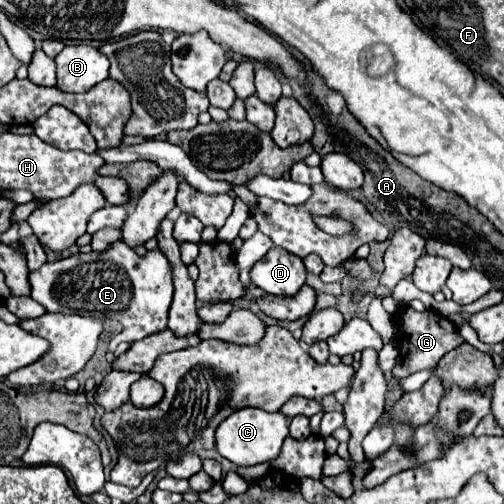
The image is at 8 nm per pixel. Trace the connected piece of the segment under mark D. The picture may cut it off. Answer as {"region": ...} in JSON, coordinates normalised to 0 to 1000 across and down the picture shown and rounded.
{"region":[[[538,492],[498,536],[498,560],[546,587],[581,587],[605,563],[605,552],[609,536],[601,516],[562,492]]]}

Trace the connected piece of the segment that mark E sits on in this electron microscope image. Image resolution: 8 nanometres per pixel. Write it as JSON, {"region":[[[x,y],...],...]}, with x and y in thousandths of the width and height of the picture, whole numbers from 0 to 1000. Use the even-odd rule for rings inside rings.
{"region":[[[248,480],[220,484],[208,500],[177,500],[149,504],[113,520],[89,520],[77,536],[58,540],[62,591],[89,607],[93,619],[125,619],[125,623],[161,623],[185,627],[200,635],[236,635],[244,643],[244,659],[236,671],[244,679],[268,679],[296,663],[319,659],[331,651],[331,623],[343,595],[343,536],[335,532],[335,516],[327,516],[315,492],[296,496],[288,508],[276,508]]]}

